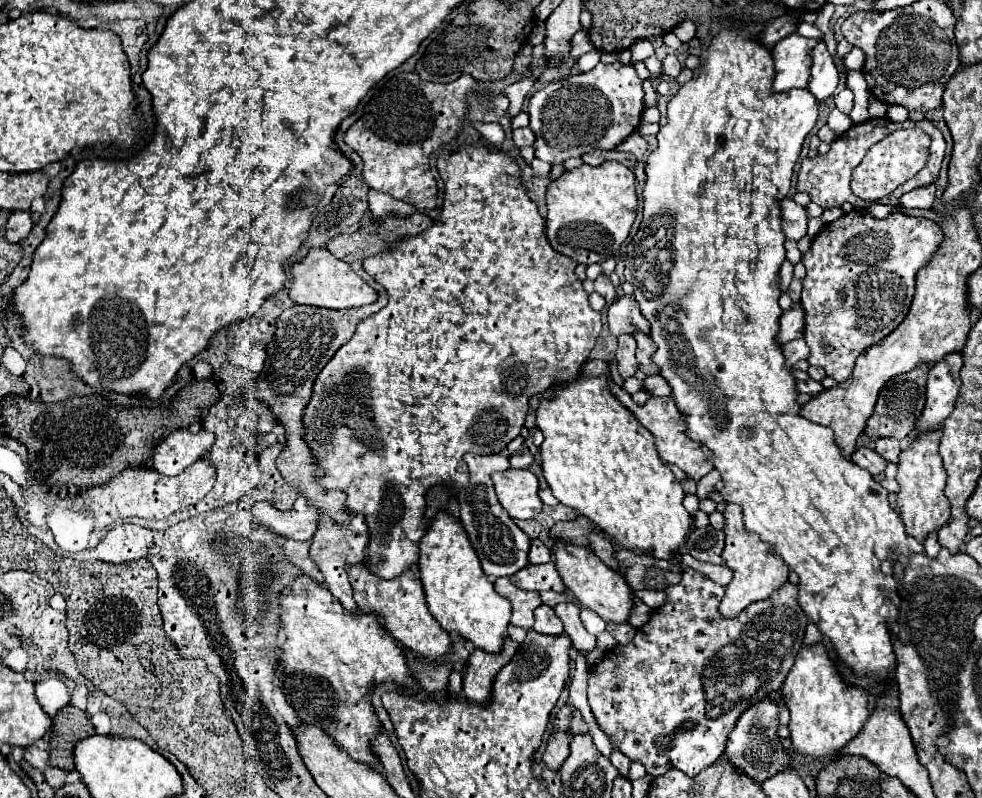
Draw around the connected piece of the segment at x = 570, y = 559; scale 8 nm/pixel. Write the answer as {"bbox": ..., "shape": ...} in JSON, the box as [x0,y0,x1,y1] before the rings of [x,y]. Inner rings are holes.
{"bbox":[552,542,634,624],"shape":[[[556,542],[552,548],[556,556],[556,570],[568,588],[568,592],[580,602],[582,608],[590,608],[596,612],[604,622],[624,624],[630,618],[630,610],[634,608],[634,594],[626,580],[612,568],[606,568],[598,558],[594,558],[590,548],[580,546],[568,546],[562,542]]]}

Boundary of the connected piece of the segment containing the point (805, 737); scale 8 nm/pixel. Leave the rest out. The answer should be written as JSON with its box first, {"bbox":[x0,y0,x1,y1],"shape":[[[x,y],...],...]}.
{"bbox":[782,644,868,758],"shape":[[[822,644],[802,648],[798,658],[786,676],[782,686],[782,696],[786,696],[786,706],[790,710],[790,740],[798,754],[812,758],[836,758],[846,748],[846,744],[860,734],[866,724],[868,710],[868,692],[856,686],[848,686],[836,672],[834,662],[828,658],[828,652]]]}

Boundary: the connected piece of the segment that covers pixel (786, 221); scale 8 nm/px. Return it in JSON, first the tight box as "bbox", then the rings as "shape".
{"bbox":[780,198,808,240],"shape":[[[784,198],[780,202],[782,206],[782,230],[788,240],[800,240],[806,236],[806,222],[808,222],[808,212],[804,206],[796,204],[790,198]]]}

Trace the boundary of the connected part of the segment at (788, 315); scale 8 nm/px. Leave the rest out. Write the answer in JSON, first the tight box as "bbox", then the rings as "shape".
{"bbox":[778,304,806,344],"shape":[[[794,304],[792,310],[784,312],[780,318],[780,332],[778,332],[778,342],[786,344],[794,338],[802,338],[802,330],[804,330],[804,316],[806,312],[802,310],[802,304]]]}

